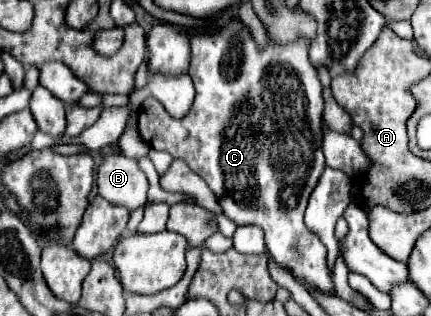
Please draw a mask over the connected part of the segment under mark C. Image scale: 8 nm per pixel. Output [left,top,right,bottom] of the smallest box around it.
[137,18,335,294]

